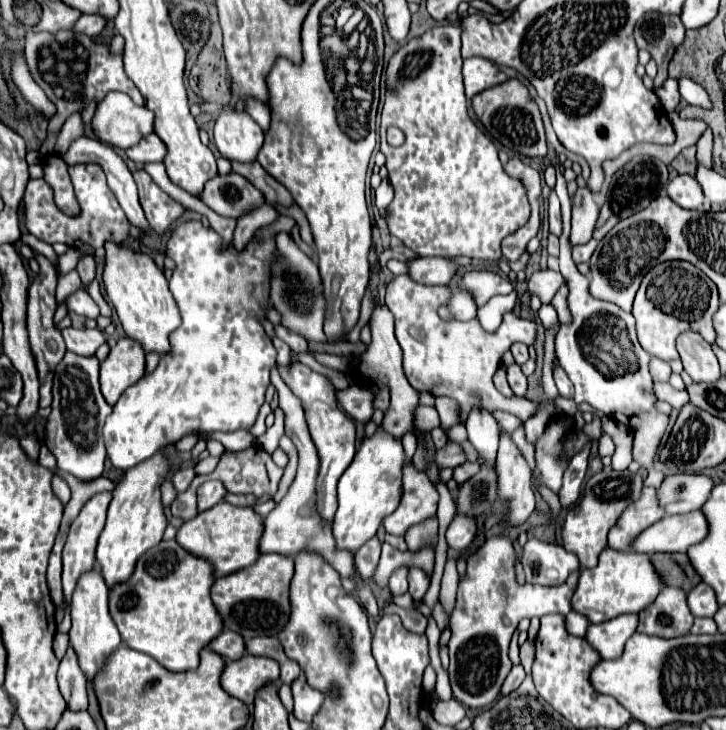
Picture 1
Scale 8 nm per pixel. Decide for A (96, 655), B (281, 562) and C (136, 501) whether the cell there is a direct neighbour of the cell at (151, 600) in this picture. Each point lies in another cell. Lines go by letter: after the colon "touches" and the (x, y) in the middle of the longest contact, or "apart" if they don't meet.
A: touches (112, 617)
B: touches (214, 604)
C: touches (134, 566)

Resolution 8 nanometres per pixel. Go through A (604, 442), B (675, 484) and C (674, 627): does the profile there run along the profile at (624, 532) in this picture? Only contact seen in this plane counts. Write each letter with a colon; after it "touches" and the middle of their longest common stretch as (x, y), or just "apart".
A: apart
B: touches (658, 502)
C: apart

